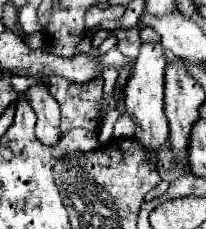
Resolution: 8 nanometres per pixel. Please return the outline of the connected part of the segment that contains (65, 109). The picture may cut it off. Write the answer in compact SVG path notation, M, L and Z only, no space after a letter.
M53 75L49 77L51 95L57 99L61 107L61 129L63 133L73 127L83 129L99 129L99 105L101 105L101 89L103 81L95 79L89 85L77 85L77 91L64 77Z

